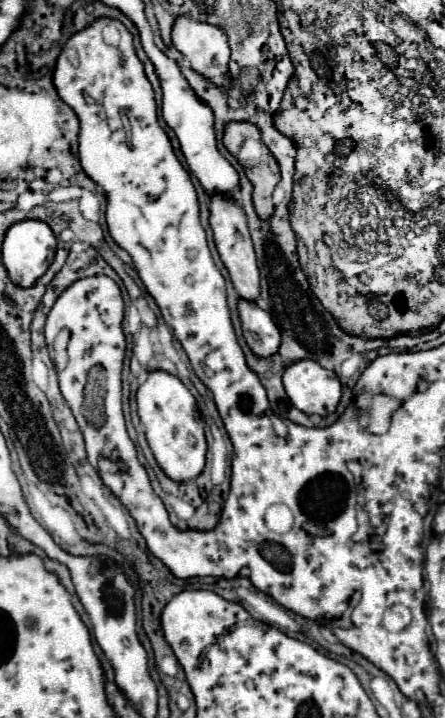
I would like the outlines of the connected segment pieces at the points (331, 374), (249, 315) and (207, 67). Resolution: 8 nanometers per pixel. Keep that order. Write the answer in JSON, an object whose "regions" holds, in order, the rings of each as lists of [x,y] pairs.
{"regions":[[[[300,359],[286,367],[282,381],[292,405],[306,415],[328,415],[342,397],[336,371],[328,371],[312,359]]],[[[238,299],[238,313],[244,329],[244,339],[250,349],[260,357],[276,353],[280,345],[280,333],[270,319],[270,313],[248,299]]],[[[180,15],[172,27],[172,45],[200,75],[210,79],[226,77],[230,47],[228,37],[220,27]]]]}

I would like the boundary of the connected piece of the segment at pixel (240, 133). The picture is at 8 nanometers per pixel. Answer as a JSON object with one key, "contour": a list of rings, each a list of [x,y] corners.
{"contour":[[[228,121],[224,125],[224,147],[234,155],[238,157],[240,155],[240,149],[244,145],[246,139],[254,139],[258,141],[260,139],[260,131],[254,123],[246,123],[246,121]]]}

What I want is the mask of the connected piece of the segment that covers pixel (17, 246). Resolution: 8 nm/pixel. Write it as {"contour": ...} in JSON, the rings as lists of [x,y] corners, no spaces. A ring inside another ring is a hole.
{"contour":[[[24,219],[14,223],[6,231],[2,245],[4,265],[8,269],[8,277],[20,287],[32,287],[36,279],[48,269],[50,261],[54,259],[54,253],[56,253],[56,235],[52,233],[48,223],[42,223],[38,219]]]}

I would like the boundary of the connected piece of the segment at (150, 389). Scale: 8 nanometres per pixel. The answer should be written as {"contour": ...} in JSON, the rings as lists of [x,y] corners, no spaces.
{"contour":[[[148,371],[148,379],[136,391],[136,403],[138,417],[146,427],[148,445],[162,471],[174,481],[190,481],[198,477],[204,469],[206,439],[196,399],[186,385],[166,371]]]}

